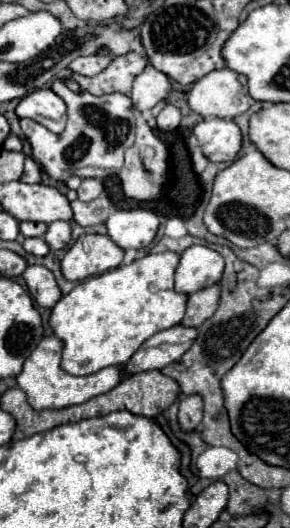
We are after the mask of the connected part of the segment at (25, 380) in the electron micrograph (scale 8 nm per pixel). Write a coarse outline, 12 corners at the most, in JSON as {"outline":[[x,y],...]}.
{"outline":[[38,342],[16,378],[34,410],[66,408],[110,392],[122,366],[72,376],[64,342]]}

